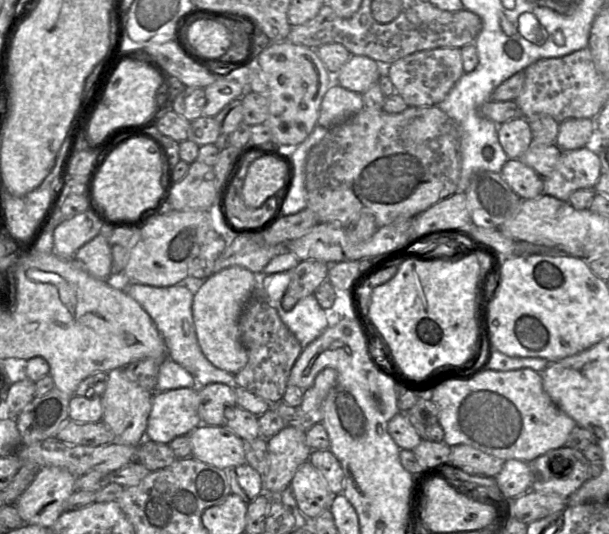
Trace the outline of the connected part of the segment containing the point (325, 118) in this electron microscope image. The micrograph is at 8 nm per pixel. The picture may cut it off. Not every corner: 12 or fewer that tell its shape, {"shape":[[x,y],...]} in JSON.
{"shape":[[333,81],[317,125],[331,128],[364,108],[362,94]]}

